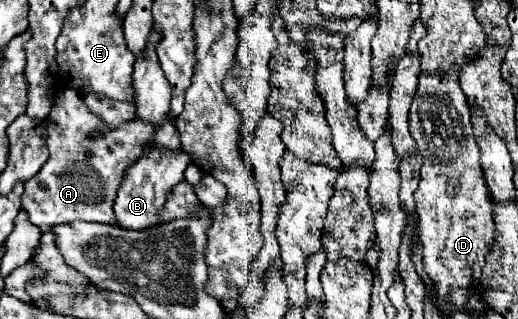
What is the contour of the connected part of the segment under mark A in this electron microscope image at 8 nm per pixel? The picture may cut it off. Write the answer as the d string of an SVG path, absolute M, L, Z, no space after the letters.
M61 88L55 94L47 122L49 160L37 176L25 182L25 192L21 196L21 210L25 210L29 220L41 230L71 220L117 224L111 210L115 192L125 168L131 166L141 156L143 146L151 142L153 126L135 118L119 128L111 128L99 138L91 138L91 132L99 126L101 120L85 108L75 88Z

